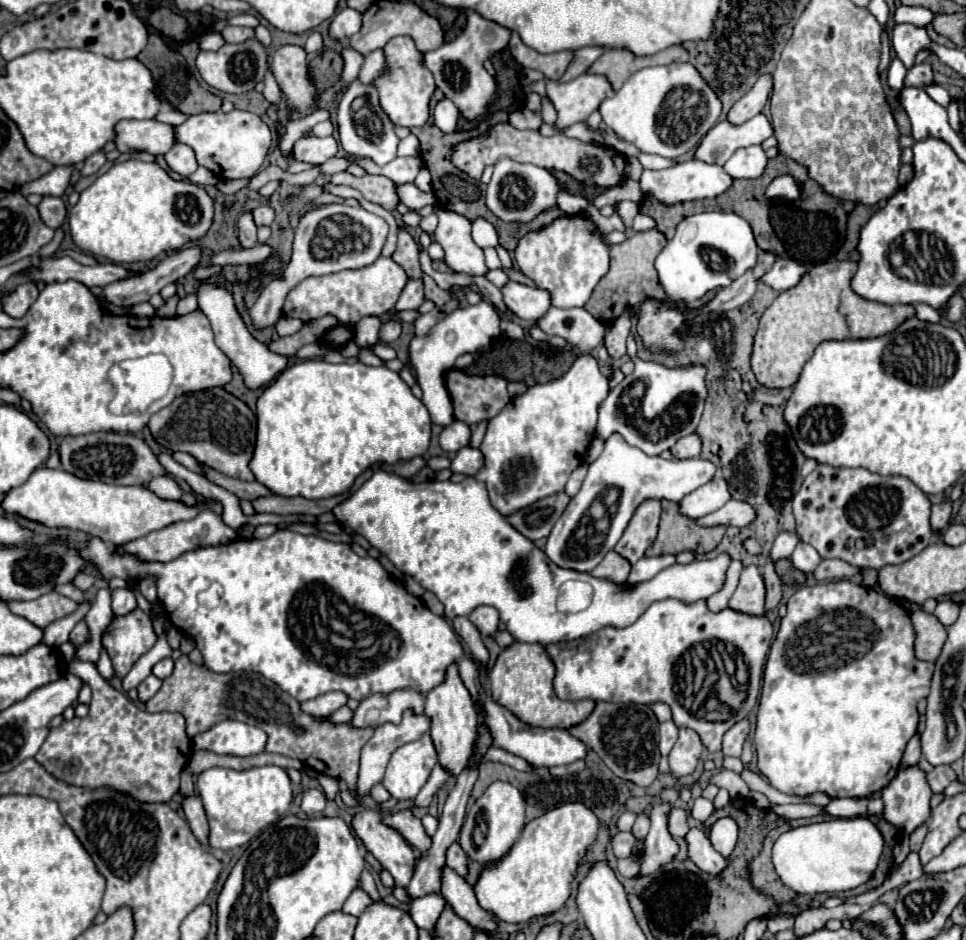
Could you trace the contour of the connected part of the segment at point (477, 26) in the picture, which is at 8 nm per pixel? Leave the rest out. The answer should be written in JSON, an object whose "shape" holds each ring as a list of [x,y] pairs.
{"shape":[[[465,10],[465,12],[469,14],[469,24],[465,26],[465,30],[453,42],[447,42],[437,50],[423,54],[423,64],[431,70],[435,84],[445,94],[445,98],[453,100],[453,104],[459,108],[461,116],[469,122],[475,122],[487,112],[487,108],[491,106],[497,94],[497,82],[483,68],[483,62],[491,60],[495,52],[501,52],[509,44],[511,30],[491,20],[485,20],[477,12],[471,12],[471,10]]]}

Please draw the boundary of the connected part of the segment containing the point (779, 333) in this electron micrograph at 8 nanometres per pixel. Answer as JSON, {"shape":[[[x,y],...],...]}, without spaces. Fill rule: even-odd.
{"shape":[[[827,262],[809,268],[797,286],[781,292],[775,302],[763,312],[755,336],[751,366],[759,384],[767,388],[789,388],[801,376],[805,362],[813,356],[815,348],[825,340],[849,338],[877,338],[893,332],[901,322],[915,316],[909,304],[887,306],[861,298],[851,290],[851,278],[857,272],[857,262]]]}

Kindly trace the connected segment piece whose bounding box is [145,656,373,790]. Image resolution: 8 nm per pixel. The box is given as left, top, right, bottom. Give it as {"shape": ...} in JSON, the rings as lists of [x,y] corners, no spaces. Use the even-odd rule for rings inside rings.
{"shape":[[[187,656],[175,662],[175,670],[163,680],[161,690],[145,702],[147,712],[179,712],[187,720],[187,734],[195,738],[207,732],[221,720],[241,720],[245,724],[263,728],[267,732],[267,752],[297,758],[309,768],[343,780],[351,790],[357,786],[359,754],[373,734],[373,728],[355,728],[347,724],[333,724],[327,718],[315,718],[299,708],[299,702],[283,692],[275,682],[255,672],[215,674],[205,666],[195,666]]]}

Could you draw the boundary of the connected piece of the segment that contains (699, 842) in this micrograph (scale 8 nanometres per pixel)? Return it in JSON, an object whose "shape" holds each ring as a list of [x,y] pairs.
{"shape":[[[691,828],[685,840],[689,846],[689,858],[691,858],[691,862],[697,864],[699,870],[703,870],[705,874],[711,874],[711,876],[717,876],[725,870],[727,860],[719,852],[713,850],[709,836],[703,828]]]}

